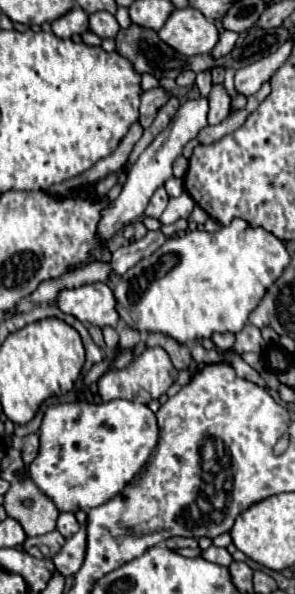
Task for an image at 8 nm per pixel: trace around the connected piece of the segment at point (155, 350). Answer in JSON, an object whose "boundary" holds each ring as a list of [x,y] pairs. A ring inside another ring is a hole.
{"boundary":[[[153,346],[153,348],[145,348],[137,358],[133,358],[129,362],[129,366],[121,368],[121,370],[107,370],[101,378],[99,378],[99,394],[103,400],[113,400],[113,398],[125,398],[125,400],[133,400],[137,396],[139,402],[149,404],[151,400],[159,398],[161,394],[167,392],[167,388],[177,380],[177,370],[171,364],[169,354],[161,348],[161,346]]]}

